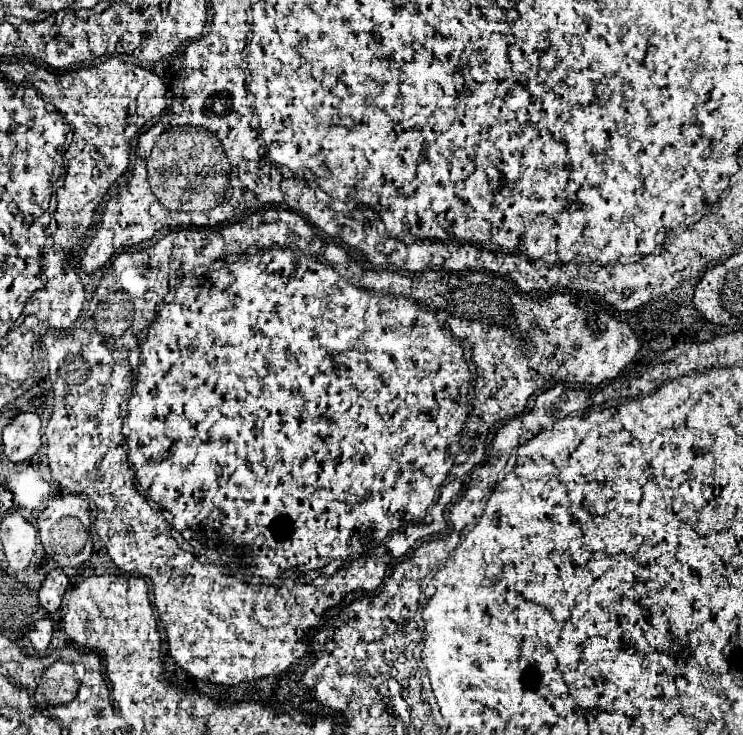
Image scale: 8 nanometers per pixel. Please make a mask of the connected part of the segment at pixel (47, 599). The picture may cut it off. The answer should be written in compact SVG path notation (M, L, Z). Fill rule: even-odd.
M54 569L46 575L46 579L42 581L38 597L40 597L42 607L48 613L58 611L58 607L62 603L62 597L66 593L66 587L68 587L68 577L62 573L62 569Z

